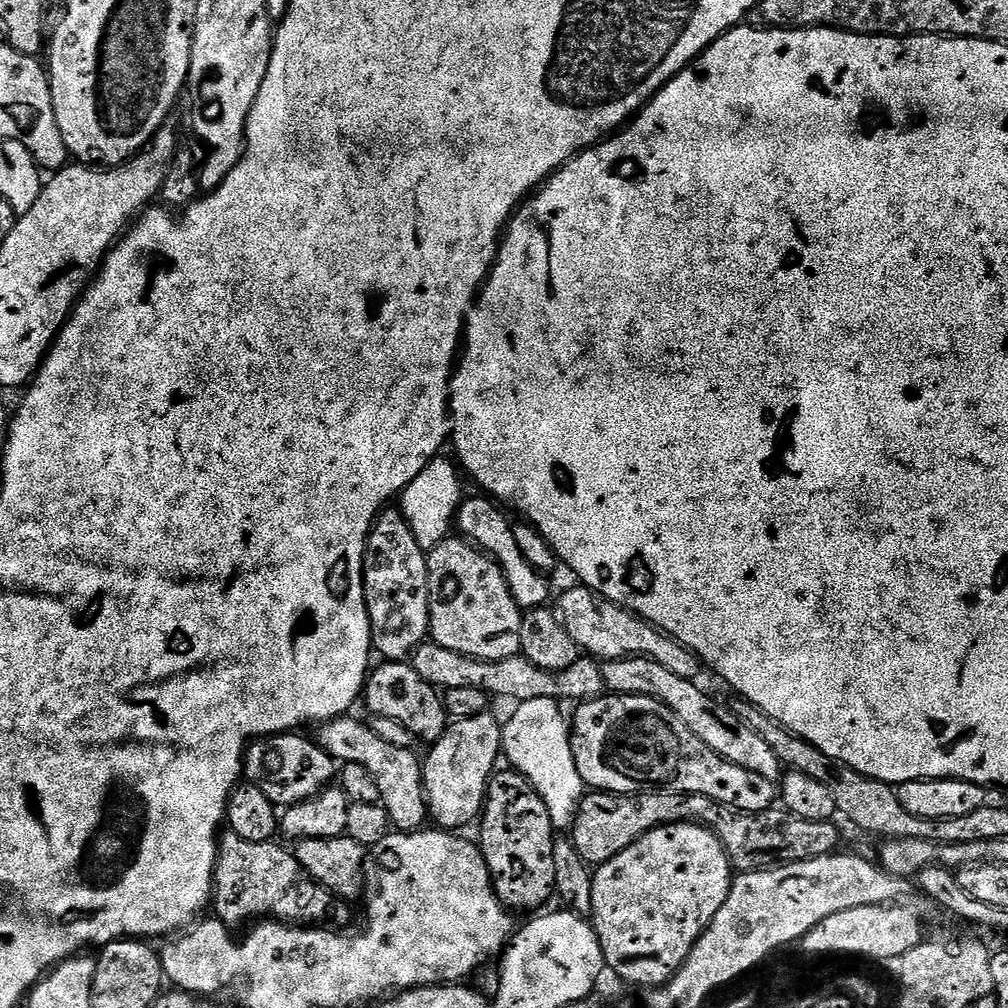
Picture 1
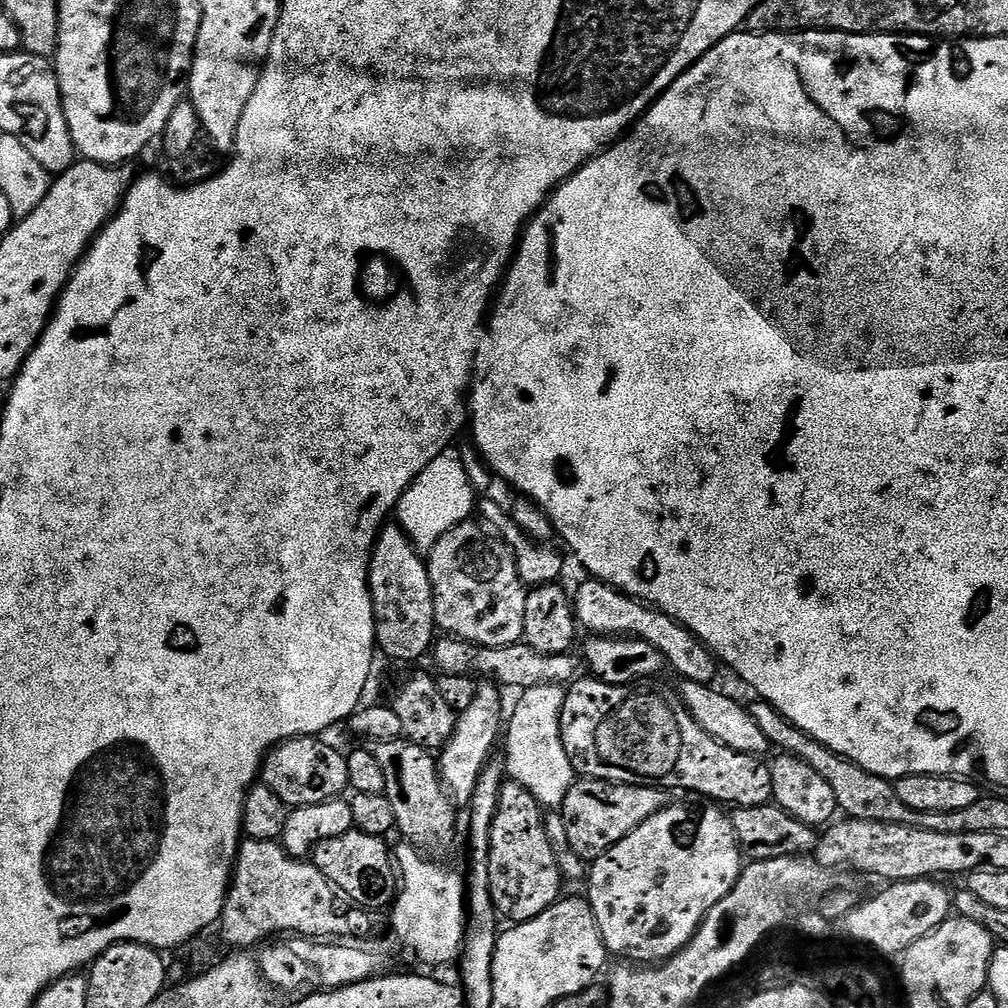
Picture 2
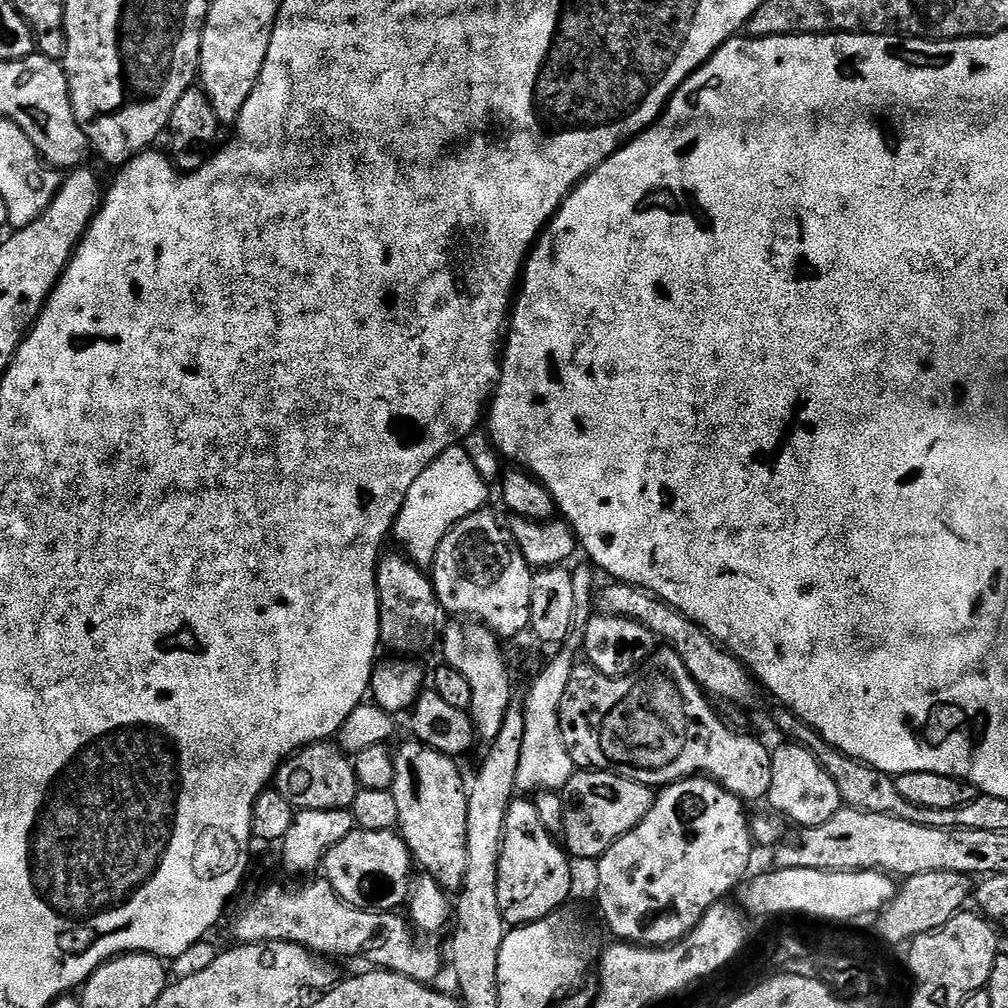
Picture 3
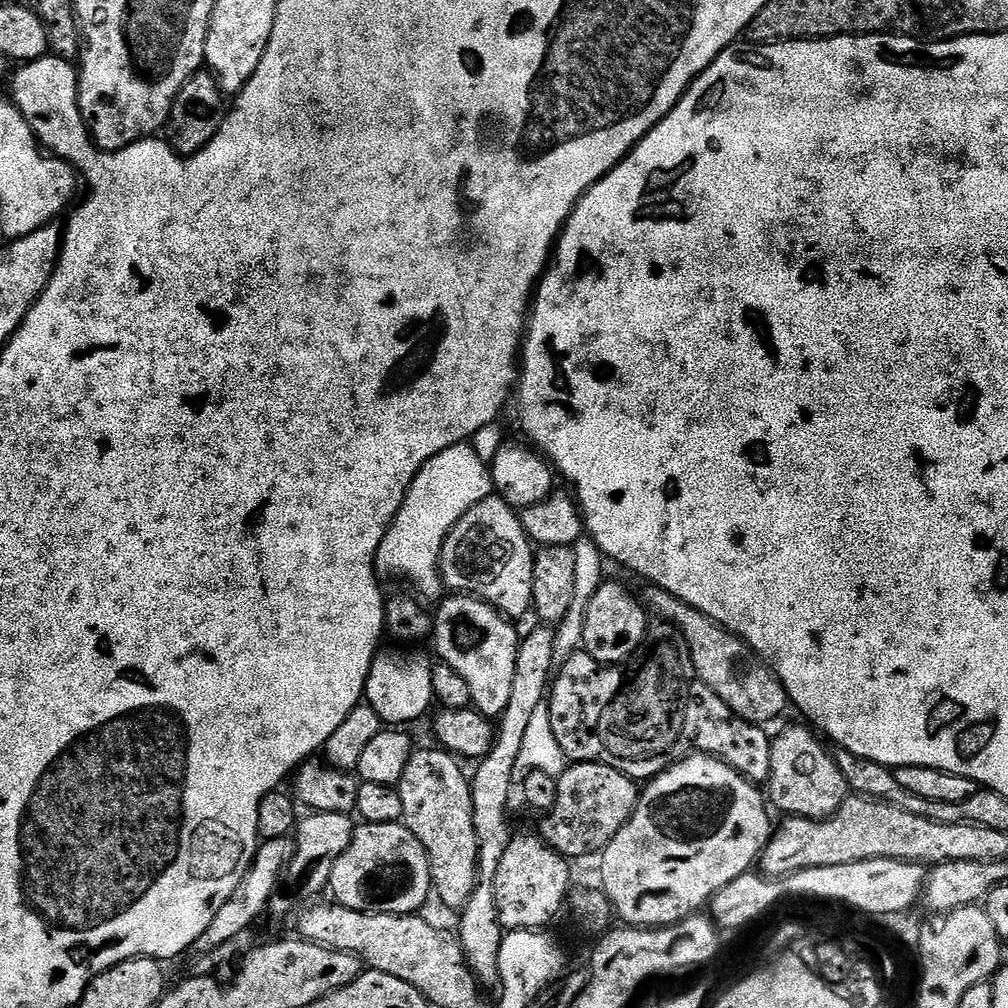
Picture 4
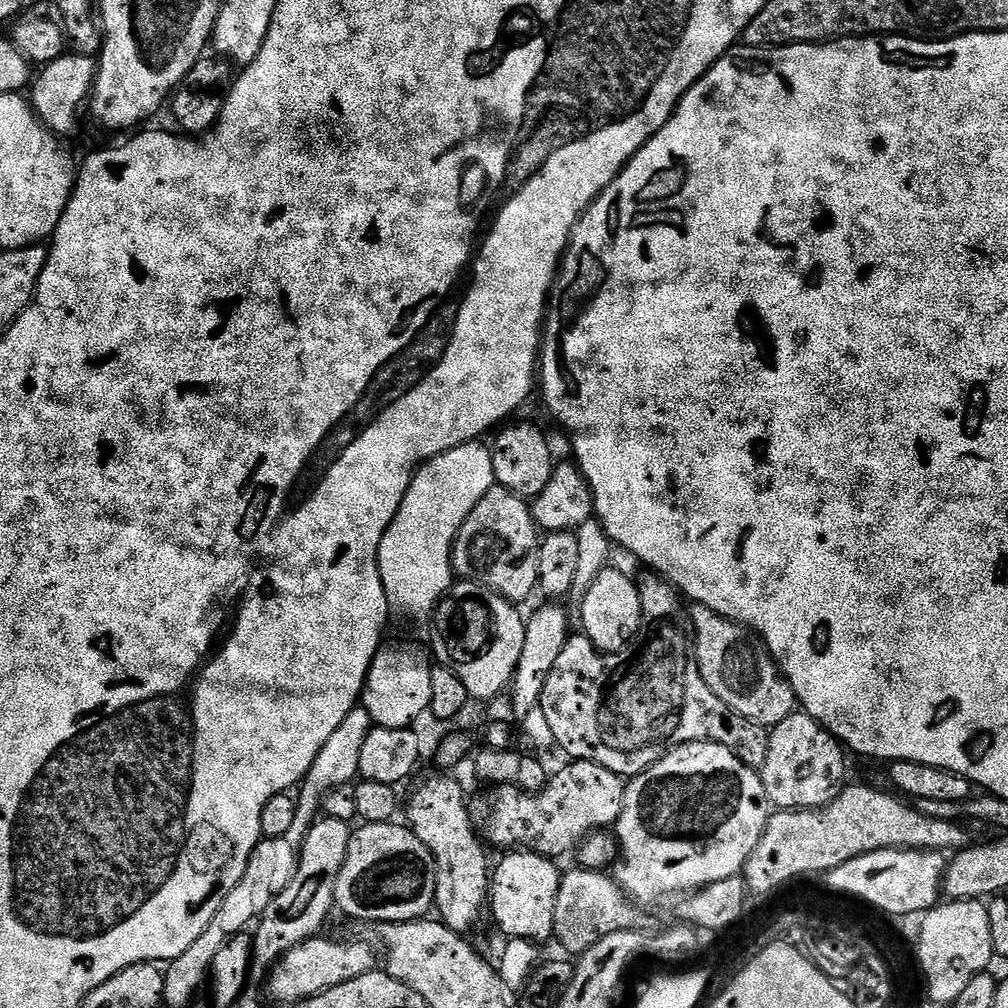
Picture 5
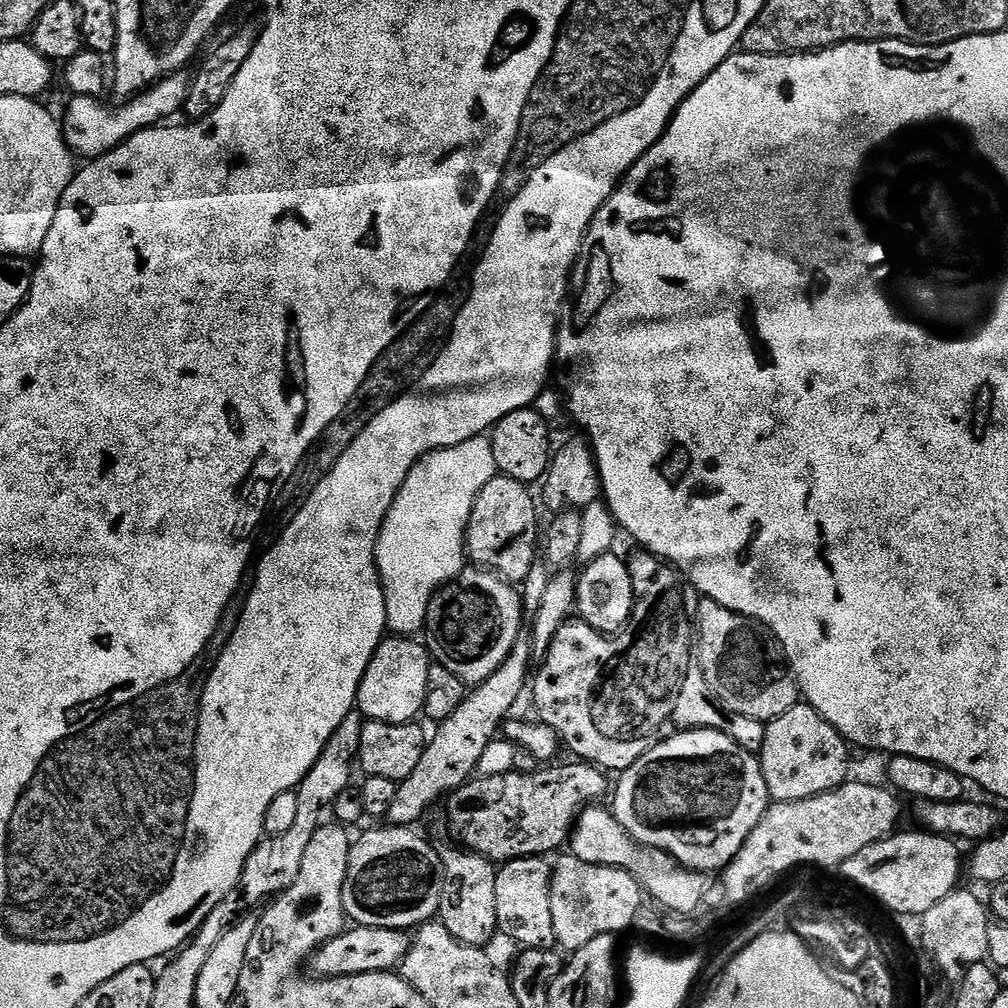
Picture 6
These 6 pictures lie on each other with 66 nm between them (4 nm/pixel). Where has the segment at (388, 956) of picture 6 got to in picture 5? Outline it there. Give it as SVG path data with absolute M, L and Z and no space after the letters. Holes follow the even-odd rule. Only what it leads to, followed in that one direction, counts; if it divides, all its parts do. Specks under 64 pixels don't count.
M327 935L312 936L280 957L271 969L268 992L280 1004L299 1005L301 1000L320 996L334 986L354 982L362 974L377 971L376 952L364 940L327 940ZM272 976L272 977L271 977Z

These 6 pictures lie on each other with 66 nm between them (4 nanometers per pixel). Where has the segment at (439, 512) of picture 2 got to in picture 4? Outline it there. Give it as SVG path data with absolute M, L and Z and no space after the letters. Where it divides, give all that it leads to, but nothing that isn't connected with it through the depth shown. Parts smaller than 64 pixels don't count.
M468 442L450 446L420 467L388 533L382 538L382 546L376 551L377 569L409 580L421 597L441 595L440 555L445 538L470 506L478 506L482 498L493 495L492 473L487 467L476 468L472 446Z

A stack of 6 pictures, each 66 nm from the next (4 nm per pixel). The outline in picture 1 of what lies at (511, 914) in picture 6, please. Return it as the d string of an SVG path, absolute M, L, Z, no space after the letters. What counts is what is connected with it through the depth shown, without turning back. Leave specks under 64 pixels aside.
M507 771L493 772L488 782L488 794L478 820L478 843L492 879L492 888L501 904L516 914L531 913L543 909L543 904L553 899L556 886L554 842L557 837L554 835L550 810L546 810L546 802L542 802L534 786L520 772Z

